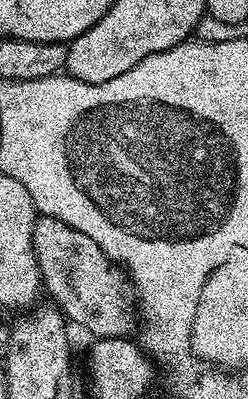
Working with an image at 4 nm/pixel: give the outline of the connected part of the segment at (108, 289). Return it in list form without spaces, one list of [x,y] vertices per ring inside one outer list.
[[[45,215],[36,218],[33,247],[46,294],[48,291],[55,298],[52,299],[54,306],[58,307],[74,326],[76,323],[77,326],[84,327],[95,339],[125,339],[136,334],[137,292],[126,270],[122,266],[113,265],[101,245],[93,241],[93,237],[85,237],[85,233],[65,225],[65,221]]]

